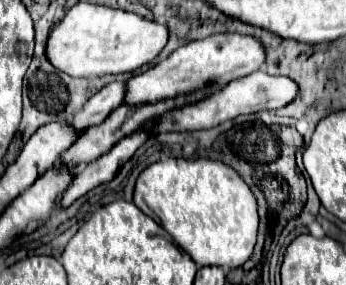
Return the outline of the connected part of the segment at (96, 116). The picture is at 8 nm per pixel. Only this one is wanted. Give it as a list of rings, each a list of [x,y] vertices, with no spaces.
[[[111,82],[103,90],[99,90],[81,112],[73,118],[73,130],[83,132],[91,126],[101,124],[117,106],[123,102],[123,82]]]

